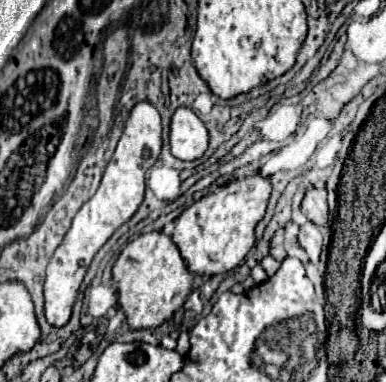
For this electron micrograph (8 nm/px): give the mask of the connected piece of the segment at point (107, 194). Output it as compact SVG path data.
M138 102L132 108L132 112L124 124L124 132L118 140L118 146L116 146L112 160L106 166L100 188L78 210L62 244L56 248L56 252L52 254L52 258L46 266L46 280L44 280L46 306L44 306L44 312L46 312L46 320L50 326L62 328L68 324L72 304L76 300L80 282L82 282L92 258L106 244L106 240L114 234L114 230L120 228L124 222L128 222L132 218L132 214L138 210L138 206L142 204L144 176L146 176L146 170L156 162L156 156L160 154L160 146L162 146L160 114L150 102Z

